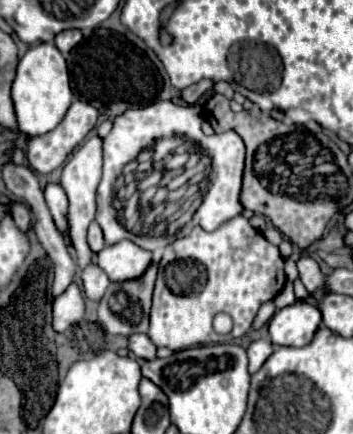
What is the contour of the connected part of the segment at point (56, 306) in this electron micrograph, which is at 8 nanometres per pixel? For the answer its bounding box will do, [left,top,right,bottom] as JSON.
[53,283,85,331]

